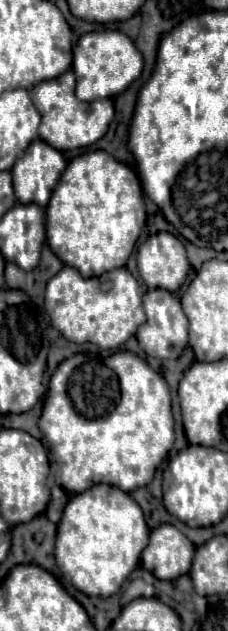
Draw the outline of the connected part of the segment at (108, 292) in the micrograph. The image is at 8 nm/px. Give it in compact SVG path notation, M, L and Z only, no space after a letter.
M64 267L46 285L44 307L52 325L72 343L94 343L114 349L126 343L144 323L142 291L132 273L122 267L96 279L84 279L74 267Z

